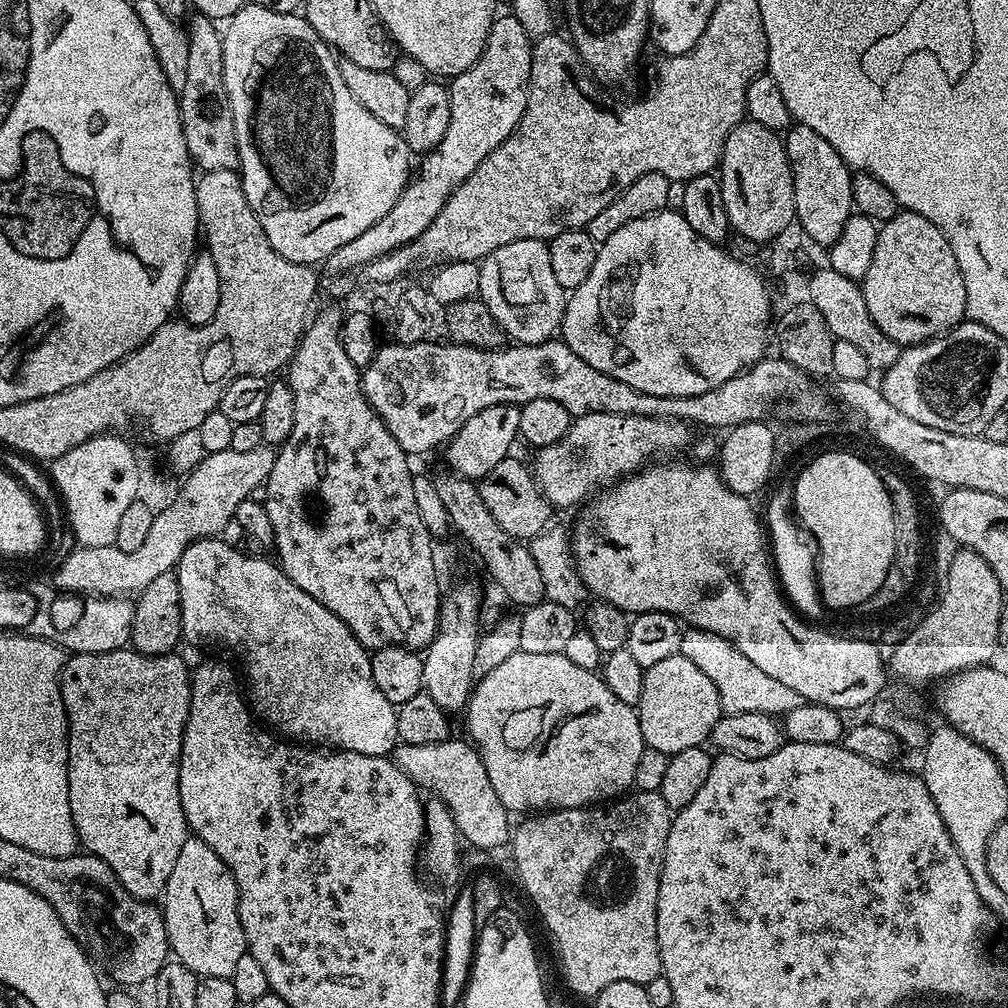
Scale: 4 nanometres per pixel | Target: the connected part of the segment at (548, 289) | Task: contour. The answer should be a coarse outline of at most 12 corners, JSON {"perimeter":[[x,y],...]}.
{"perimeter":[[542,240],[479,261],[478,296],[509,341],[541,344],[566,290]]}

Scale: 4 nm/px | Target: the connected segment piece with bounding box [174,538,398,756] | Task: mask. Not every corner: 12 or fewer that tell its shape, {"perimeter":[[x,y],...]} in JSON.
{"perimeter":[[195,540],[183,635],[281,737],[388,756],[369,649],[279,563]]}

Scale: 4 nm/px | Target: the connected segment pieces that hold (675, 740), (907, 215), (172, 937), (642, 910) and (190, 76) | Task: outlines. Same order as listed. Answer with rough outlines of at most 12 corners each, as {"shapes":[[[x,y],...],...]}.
{"shapes":[[[679,655],[644,669],[645,745],[670,757],[720,721],[714,682]],[[922,214],[879,225],[862,287],[894,343],[966,316],[950,242]],[[189,835],[163,900],[171,955],[231,978],[248,947],[226,862]],[[636,790],[510,836],[564,980],[661,975],[673,809]],[[187,20],[182,138],[200,172],[239,169],[217,21]]]}

